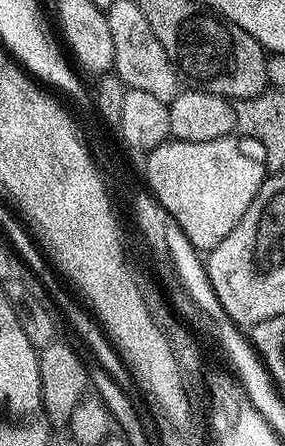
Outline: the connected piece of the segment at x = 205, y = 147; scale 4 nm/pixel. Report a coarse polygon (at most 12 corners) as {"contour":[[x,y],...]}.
{"contour":[[169,139],[144,176],[207,254],[242,222],[266,168],[235,139]]}

